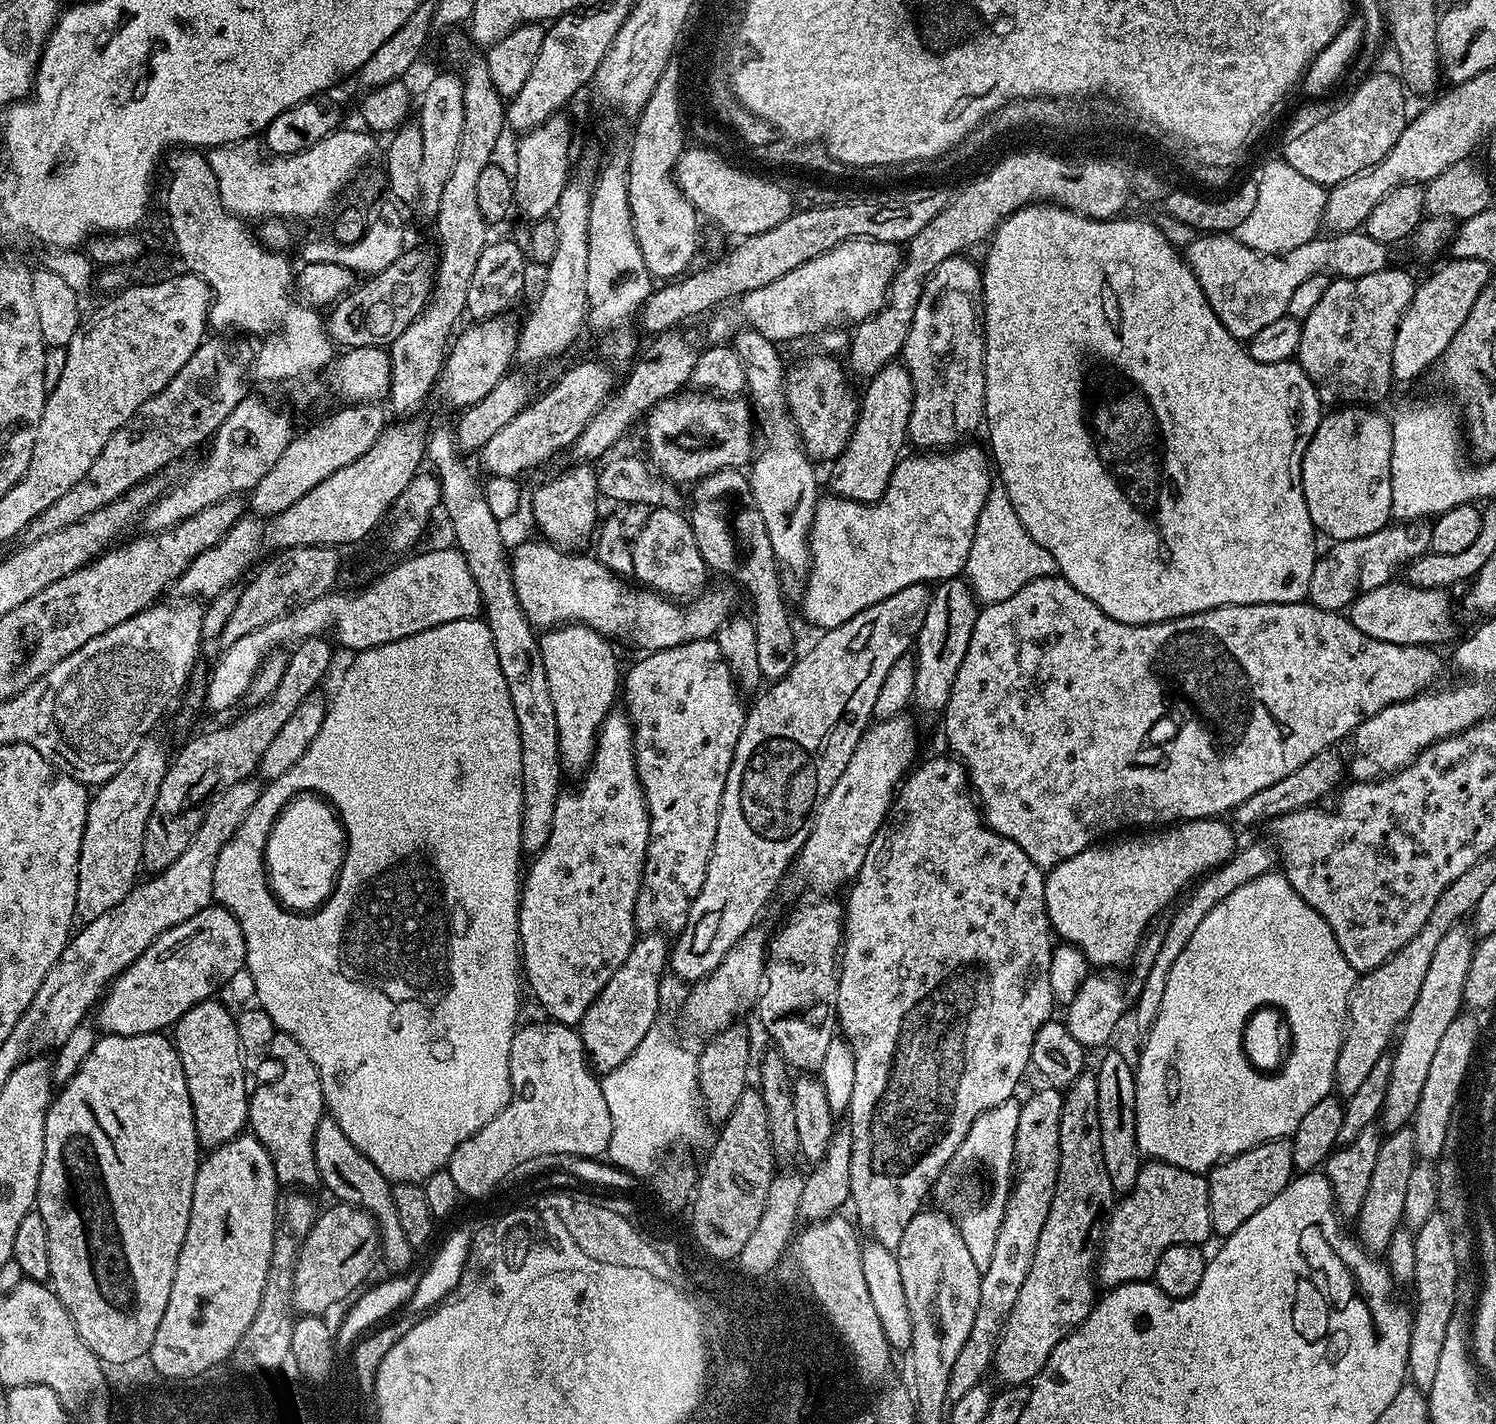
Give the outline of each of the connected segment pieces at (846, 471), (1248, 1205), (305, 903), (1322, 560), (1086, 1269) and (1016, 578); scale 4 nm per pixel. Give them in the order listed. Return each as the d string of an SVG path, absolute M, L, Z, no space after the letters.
M887 366L867 381L868 389L864 392L864 401L859 401L856 422L852 426L852 437L848 445L841 450L839 456L831 461L832 473L828 476L828 484L832 487L831 495L842 500L856 500L857 503L875 504L884 497L890 478L894 474L896 464L902 458L900 452L906 445L908 418L912 409L912 379L908 369L903 366Z
M1291 1139L1268 1140L1257 1148L1251 1148L1231 1160L1223 1161L1207 1173L1208 1193L1210 1194L1210 1216L1212 1230L1217 1237L1234 1234L1250 1214L1258 1214L1274 1194L1278 1194L1292 1181Z
M469 618L446 622L442 626L434 626L430 630L422 630L418 634L410 634L406 638L398 638L394 642L386 642L382 646L365 648L357 651L352 665L344 672L336 693L330 696L327 712L317 736L310 742L309 748L302 758L284 773L278 775L263 789L260 797L245 816L229 841L216 855L213 864L212 900L217 905L228 909L233 920L240 925L244 936L244 951L246 953L246 970L254 978L256 1000L259 1007L277 1026L279 1031L290 1034L306 1054L310 1054L310 1062L320 1075L322 1094L327 1111L342 1126L342 1134L354 1142L354 1146L389 1181L401 1184L420 1184L428 1180L430 1174L441 1171L447 1165L448 1159L454 1154L460 1144L469 1140L478 1130L482 1130L492 1121L507 1104L512 1101L512 1077L508 1069L512 1035L516 1033L518 1021L516 1015L520 1012L520 984L522 988L522 957L520 955L520 889L522 887L522 868L520 872L520 816L526 803L526 785L522 782L522 742L518 734L518 718L514 718L514 702L510 702L510 690L506 690L506 678L502 678L502 670L498 666L498 654L494 654L494 640L490 638L490 630L483 619Z
M1392 512L1387 525L1364 537L1335 541L1326 556L1321 555L1310 578L1307 599L1324 612L1340 612L1349 607L1362 592L1369 592L1391 581L1394 568L1423 555L1430 547L1433 522L1441 512L1402 514Z
M1082 1071L1068 1085L1063 1098L1062 1114L1058 1122L1060 1157L1054 1202L1050 1202L1050 1214L1046 1214L1046 1226L1042 1226L1042 1234L1038 1234L1038 1246L1034 1246L1034 1258L1028 1267L1026 1282L1022 1282L1022 1290L1018 1290L1018 1298L1014 1298L1014 1310L1010 1310L1004 1323L1004 1333L1000 1335L996 1347L995 1371L1000 1371L1001 1378L1008 1380L1004 1382L1012 1386L1035 1380L1037 1374L1047 1366L1054 1346L1058 1346L1060 1340L1065 1340L1076 1331L1076 1327L1092 1312L1098 1299L1098 1280L1094 1275L1098 1264L1098 1244L1097 1241L1096 1244L1092 1241L1092 1231L1100 1220L1100 1211L1113 1207L1114 1178L1106 1174L1106 1162L1102 1158L1102 1126L1098 1118L1098 1082L1095 1071Z
M1003 486L989 487L988 497L974 526L970 552L962 573L976 600L981 605L997 604L1018 594L1022 586L1038 578L1057 575L1057 572L1050 550L1038 546L1038 542L1030 538L1026 526L1022 526L1022 518L1018 518L1010 494L1006 494Z

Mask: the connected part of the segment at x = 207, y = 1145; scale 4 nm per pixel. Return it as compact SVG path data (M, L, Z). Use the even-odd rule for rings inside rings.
M219 999L203 1000L190 1010L186 1010L186 1014L182 1014L182 1018L177 1020L174 1025L175 1032L176 1053L180 1055L186 1086L190 1090L190 1102L194 1110L196 1137L200 1139L201 1145L205 1149L218 1148L235 1136L241 1135L248 1124L250 1093L246 1090L246 1082L249 1077L245 1073L244 1056L240 1052L236 1016Z

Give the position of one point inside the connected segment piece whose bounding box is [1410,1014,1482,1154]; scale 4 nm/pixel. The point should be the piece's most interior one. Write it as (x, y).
(1446, 1078)

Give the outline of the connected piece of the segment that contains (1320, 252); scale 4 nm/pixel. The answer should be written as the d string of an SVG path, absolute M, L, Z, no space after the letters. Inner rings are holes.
M1363 230L1332 234L1327 238L1329 240L1311 238L1302 246L1285 252L1282 256L1255 252L1250 246L1235 238L1196 238L1200 240L1189 246L1186 259L1192 265L1192 272L1198 278L1208 301L1226 326L1226 330L1230 330L1230 334L1237 340L1246 342L1251 336L1258 334L1262 326L1278 322L1278 318L1287 313L1290 297L1294 295L1294 290L1298 290L1298 286L1302 286L1302 282L1306 282L1306 278L1327 274L1341 280L1357 280L1366 278L1366 274L1378 274L1389 263L1389 249L1367 236Z

